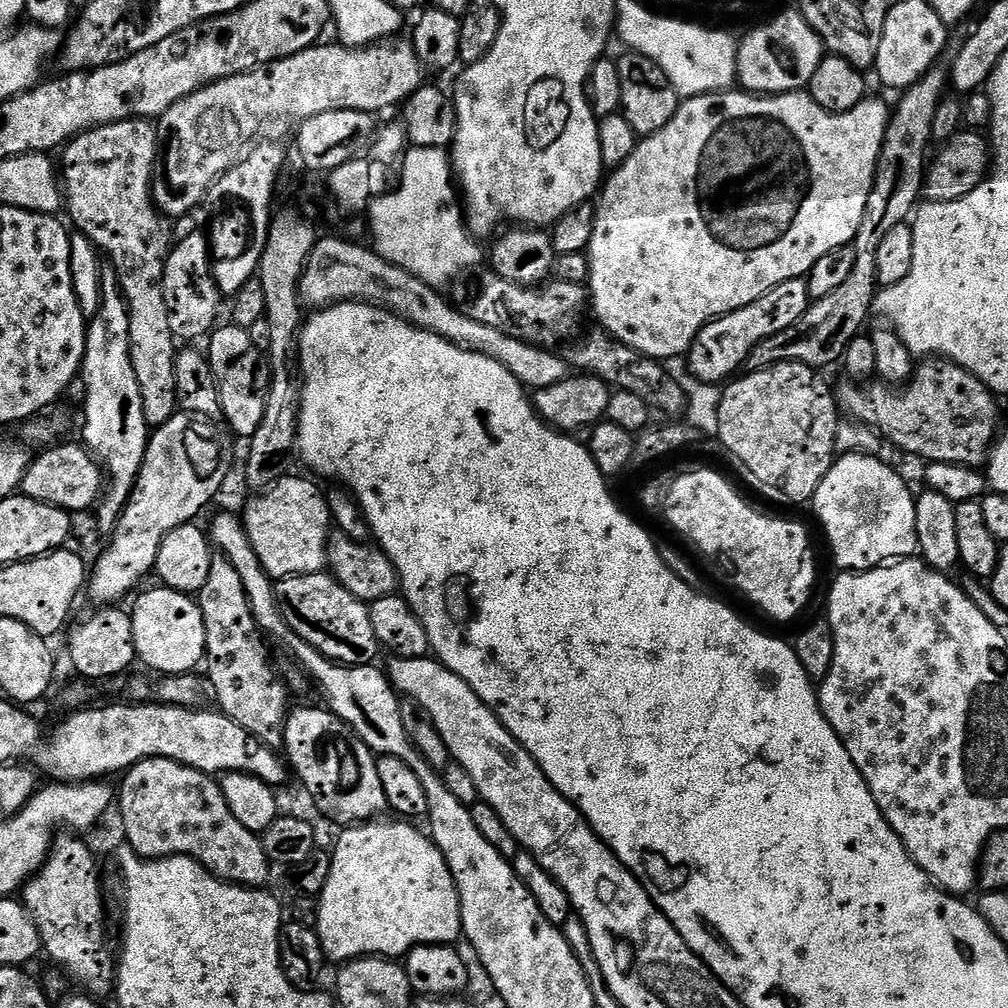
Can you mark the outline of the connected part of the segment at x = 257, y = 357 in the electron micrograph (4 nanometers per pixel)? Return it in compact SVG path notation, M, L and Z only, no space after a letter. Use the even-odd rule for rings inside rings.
M231 322L225 324L225 328L217 327L207 337L206 355L214 370L223 423L233 433L236 431L243 438L251 438L258 426L262 426L262 414L266 414L270 369L265 353L260 352L254 342L250 342L248 329Z

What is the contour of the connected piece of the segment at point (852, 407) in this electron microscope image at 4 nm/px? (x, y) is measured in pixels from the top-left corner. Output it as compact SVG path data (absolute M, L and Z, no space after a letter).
M924 358L915 365L911 379L899 388L883 382L844 382L834 395L839 411L860 424L877 428L890 443L912 456L921 456L924 462L937 464L966 464L979 469L988 459L989 451L998 435L996 428L997 397L974 374L952 360Z

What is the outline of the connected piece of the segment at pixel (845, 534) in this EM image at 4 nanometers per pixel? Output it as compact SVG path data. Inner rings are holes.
M848 452L841 460L840 457L833 459L830 470L812 496L810 508L816 511L828 535L837 569L869 572L871 568L917 555L916 499L907 482L886 461L864 452Z

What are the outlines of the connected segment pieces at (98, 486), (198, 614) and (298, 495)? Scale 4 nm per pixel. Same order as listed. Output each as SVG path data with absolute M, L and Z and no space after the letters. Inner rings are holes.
M83 443L59 444L45 447L41 451L44 453L29 463L26 474L20 482L19 491L29 496L31 500L63 508L69 514L84 512L88 507L89 511L97 503L102 491L101 473Z
M155 586L144 592L130 608L132 625L134 626L134 646L139 663L160 672L164 676L182 676L191 673L192 668L201 667L206 650L206 626L202 622L202 610L199 603L187 592L175 592L173 588Z
M289 474L269 488L263 489L242 511L244 529L250 538L250 546L254 554L258 554L258 562L271 576L273 581L285 580L288 576L309 576L315 572L325 571L328 563L328 537L333 527L332 515L328 509L325 493L315 484L317 481L303 480L300 476Z

